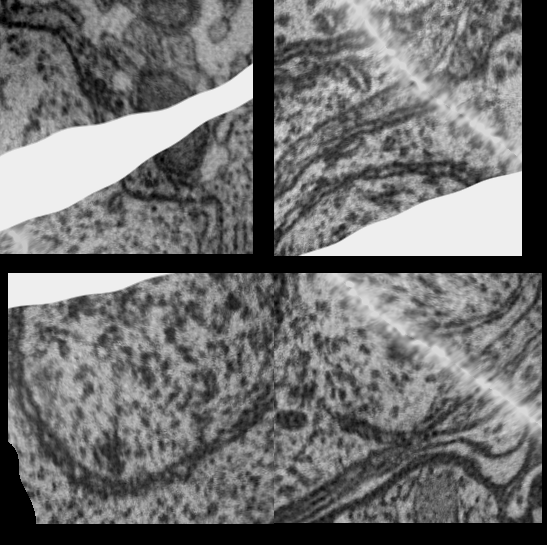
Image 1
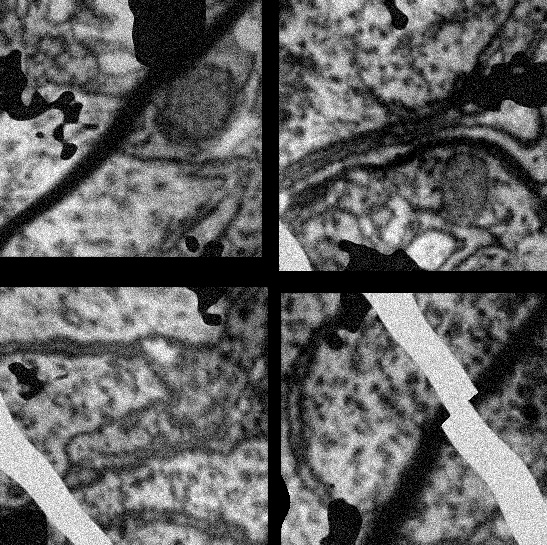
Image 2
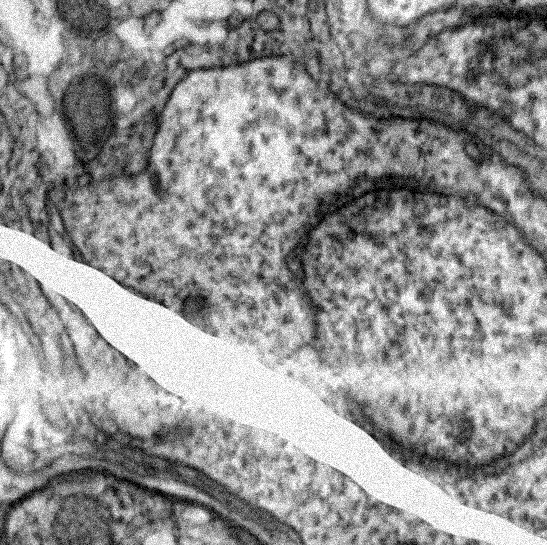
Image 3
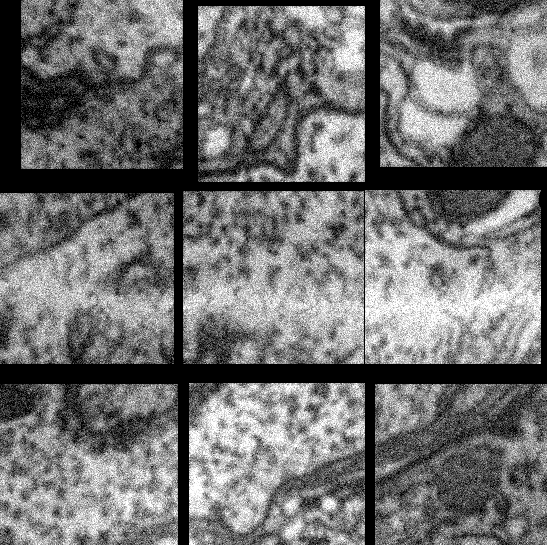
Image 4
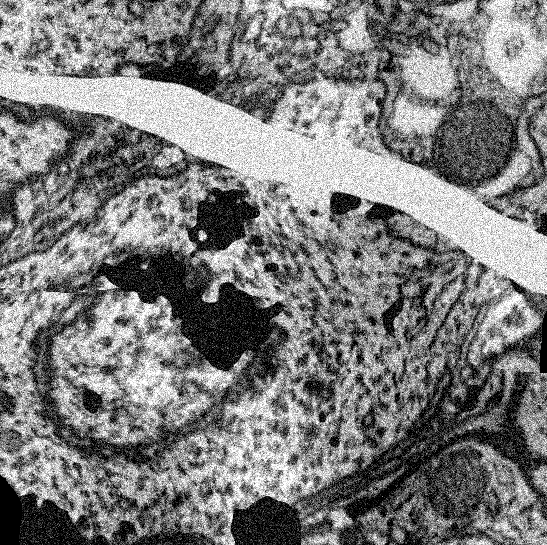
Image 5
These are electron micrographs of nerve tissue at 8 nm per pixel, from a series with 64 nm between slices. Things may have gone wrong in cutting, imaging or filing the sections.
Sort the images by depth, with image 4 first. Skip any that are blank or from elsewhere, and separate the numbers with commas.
4, 5, 2, 1, 3

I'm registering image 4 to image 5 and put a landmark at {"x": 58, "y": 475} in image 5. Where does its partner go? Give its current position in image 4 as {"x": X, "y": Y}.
{"x": 38, "y": 484}

